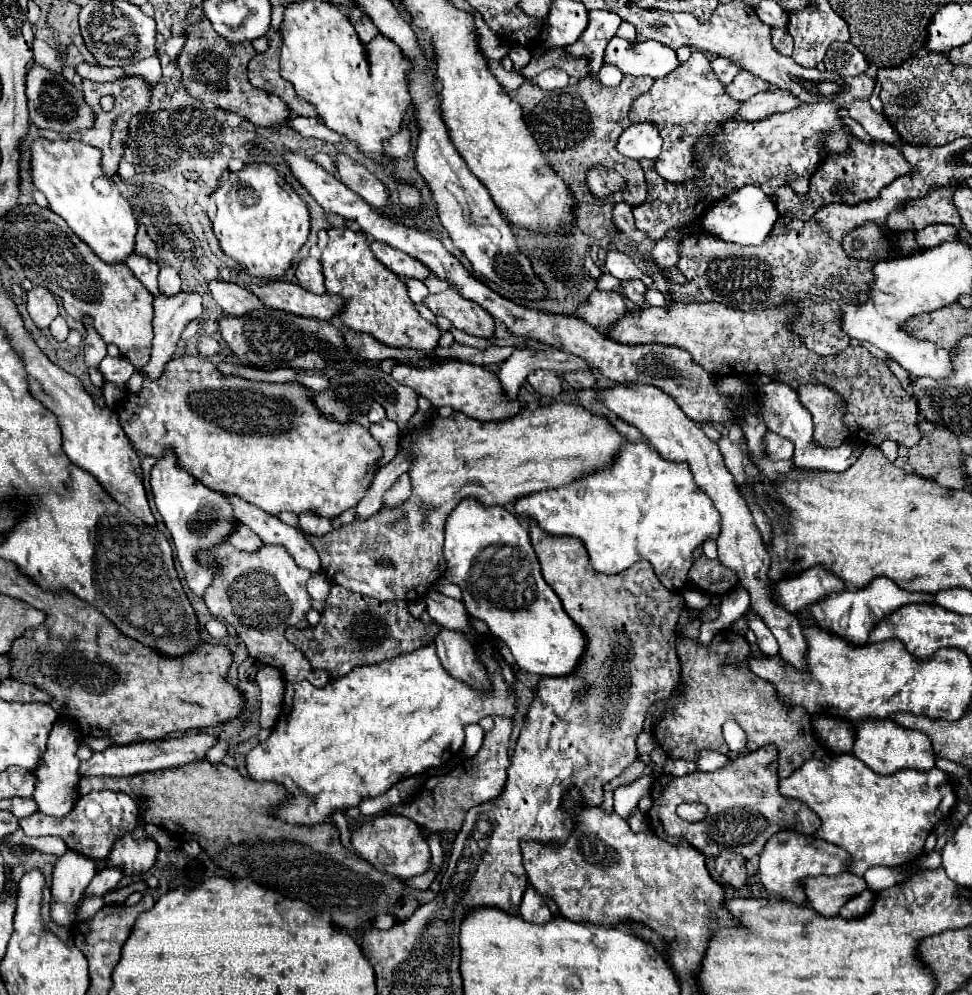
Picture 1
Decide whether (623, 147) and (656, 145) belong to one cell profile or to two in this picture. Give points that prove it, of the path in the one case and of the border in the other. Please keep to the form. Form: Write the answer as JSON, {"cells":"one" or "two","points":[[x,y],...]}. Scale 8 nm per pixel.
{"cells":"one","points":[[639,149]]}

